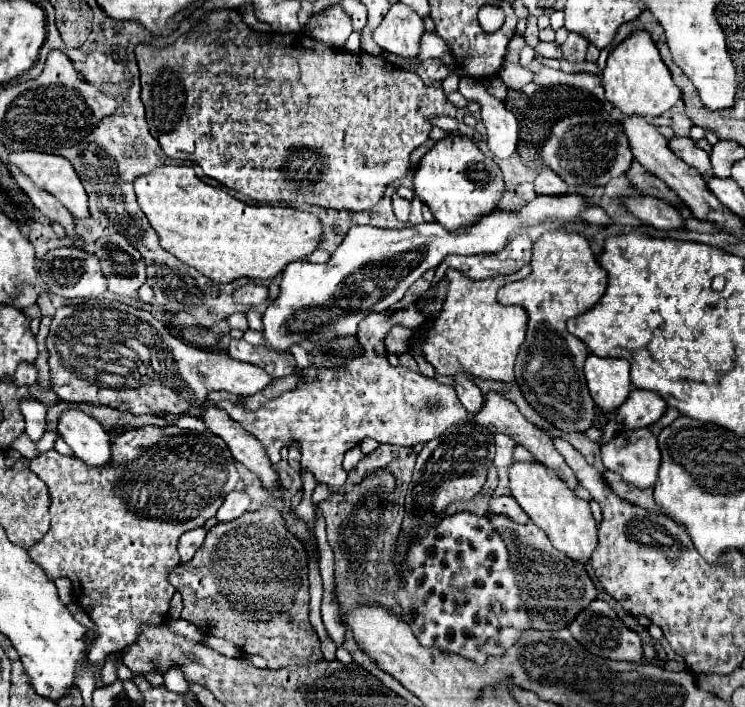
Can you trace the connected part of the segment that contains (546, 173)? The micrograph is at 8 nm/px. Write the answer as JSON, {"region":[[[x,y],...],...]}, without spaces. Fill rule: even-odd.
{"region":[[[543,166],[541,174],[535,180],[535,192],[547,194],[547,196],[563,196],[569,192],[569,186],[551,168]]]}

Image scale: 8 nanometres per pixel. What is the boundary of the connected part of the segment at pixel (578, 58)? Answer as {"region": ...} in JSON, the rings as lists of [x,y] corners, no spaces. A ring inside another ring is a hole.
{"region":[[[569,34],[567,40],[561,44],[563,60],[567,60],[567,62],[583,62],[587,46],[589,46],[589,42],[585,38],[581,38],[577,34]]]}

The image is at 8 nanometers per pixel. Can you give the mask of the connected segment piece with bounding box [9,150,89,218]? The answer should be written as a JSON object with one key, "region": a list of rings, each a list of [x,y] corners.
{"region":[[[11,152],[9,160],[17,164],[37,186],[53,194],[75,218],[89,218],[87,194],[69,160],[43,152]]]}

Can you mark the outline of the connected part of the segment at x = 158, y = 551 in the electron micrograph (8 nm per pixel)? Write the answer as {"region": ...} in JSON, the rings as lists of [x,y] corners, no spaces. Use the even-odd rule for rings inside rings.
{"region":[[[157,426],[129,428],[129,430],[125,430],[123,434],[119,434],[115,438],[115,442],[111,444],[111,452],[113,452],[113,462],[107,468],[91,468],[85,462],[81,462],[79,458],[67,458],[67,456],[61,456],[59,452],[55,452],[55,450],[47,450],[47,452],[43,452],[37,458],[29,460],[29,467],[47,484],[47,488],[51,492],[51,500],[53,500],[51,502],[51,508],[49,508],[51,530],[45,534],[45,538],[39,544],[35,544],[29,550],[29,556],[31,556],[31,560],[37,566],[43,568],[43,572],[47,574],[49,580],[57,580],[61,576],[63,578],[69,578],[71,584],[73,584],[75,600],[83,606],[83,610],[89,614],[89,618],[97,624],[99,638],[95,642],[91,642],[89,656],[87,656],[87,660],[95,666],[95,672],[93,672],[95,674],[95,688],[103,688],[105,686],[101,682],[101,668],[103,668],[105,658],[109,654],[113,654],[117,650],[123,650],[127,644],[133,644],[135,638],[139,636],[139,628],[143,624],[161,624],[167,618],[169,602],[171,602],[171,598],[175,594],[175,588],[167,582],[167,574],[169,574],[169,570],[173,570],[179,564],[179,554],[177,554],[177,540],[179,540],[179,536],[185,534],[187,530],[193,530],[193,528],[203,526],[209,518],[213,518],[217,514],[217,510],[221,508],[225,496],[235,488],[235,484],[239,480],[239,474],[237,474],[237,468],[233,464],[233,456],[229,452],[229,448],[215,434],[189,432],[189,430],[181,430],[177,426],[171,426],[171,428],[157,428]]]}

